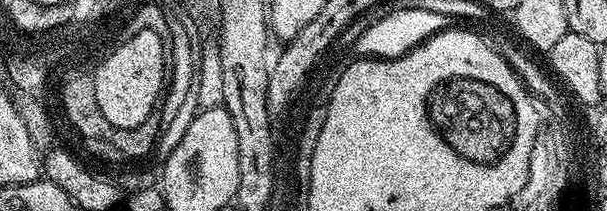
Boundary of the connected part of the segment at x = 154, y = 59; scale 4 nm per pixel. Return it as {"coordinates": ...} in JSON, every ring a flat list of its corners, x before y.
{"coordinates":[[159,32,137,33,130,43,126,43,126,47,122,47,122,51,112,53,112,57,104,61,102,72,96,77,97,104,109,126,118,131,139,127,156,111,158,99,160,103,163,98,167,79,168,47,163,36]]}

